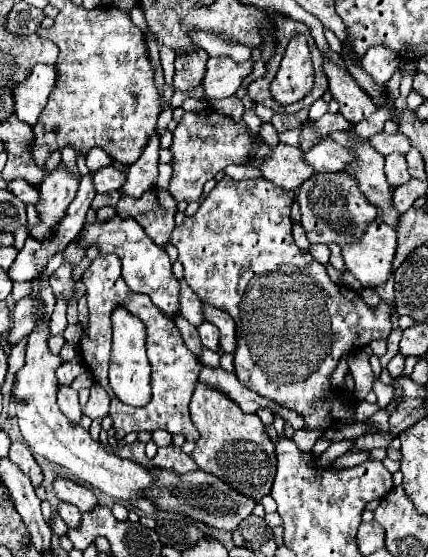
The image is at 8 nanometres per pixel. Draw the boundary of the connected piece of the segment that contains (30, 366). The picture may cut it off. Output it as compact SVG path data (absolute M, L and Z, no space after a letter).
M43 307L37 319L35 329L29 333L27 339L27 359L25 365L17 371L17 419L19 429L29 443L29 447L43 470L44 479L42 486L46 489L46 500L50 503L52 514L56 514L56 508L60 500L53 490L55 475L61 475L65 479L79 484L93 485L99 491L119 499L119 501L131 501L131 499L143 499L145 491L153 487L155 475L143 467L141 463L135 463L131 459L121 459L113 453L107 453L101 441L91 439L89 431L85 431L81 425L71 423L57 405L57 365L63 363L59 355L51 355L47 347L49 337L49 325L43 323Z

